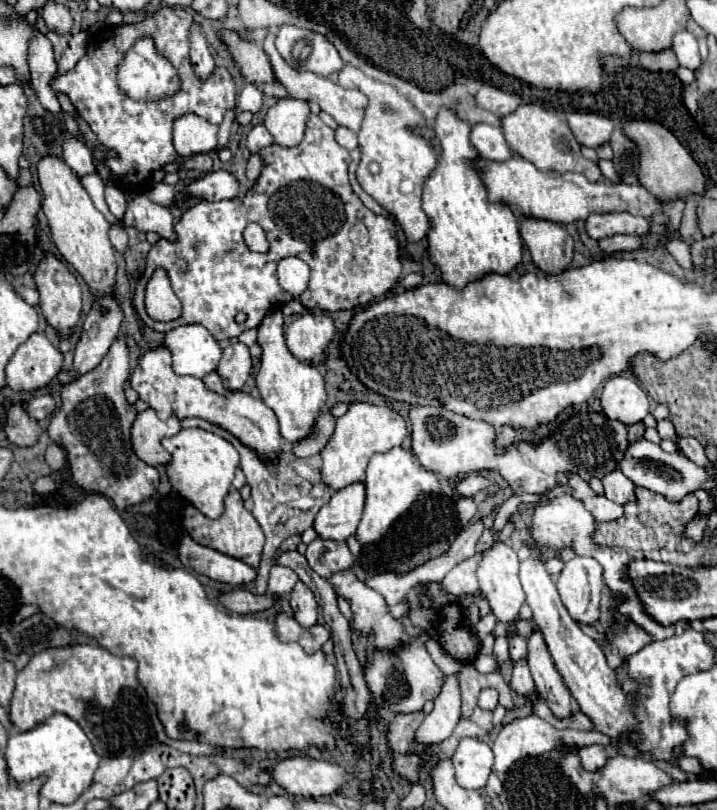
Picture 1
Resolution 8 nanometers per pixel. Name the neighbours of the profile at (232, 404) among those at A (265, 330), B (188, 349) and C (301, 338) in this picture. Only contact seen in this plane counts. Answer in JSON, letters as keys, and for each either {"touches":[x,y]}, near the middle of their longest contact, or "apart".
{"A":{"touches":[275,415]},"B":{"touches":[172,367]},"C":"apart"}

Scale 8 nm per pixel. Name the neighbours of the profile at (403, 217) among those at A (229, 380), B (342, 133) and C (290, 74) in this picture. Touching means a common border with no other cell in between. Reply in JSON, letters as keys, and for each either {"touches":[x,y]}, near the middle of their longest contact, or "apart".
{"A":"apart","B":{"touches":[358,138]},"C":{"touches":[362,94]}}

